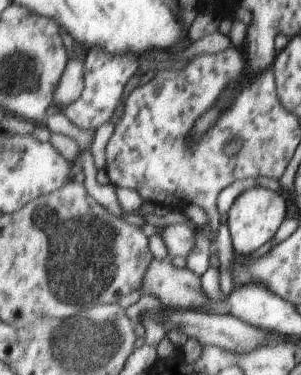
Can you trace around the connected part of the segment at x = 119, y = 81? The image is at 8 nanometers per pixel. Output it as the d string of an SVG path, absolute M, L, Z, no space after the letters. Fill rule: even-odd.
M100 47L90 50L85 62L85 89L83 95L67 109L60 109L55 104L50 107L49 114L66 116L84 130L96 130L106 122L112 122L118 106L122 104L122 94L126 92L128 82L138 70L138 58L134 56L110 56L108 51Z

